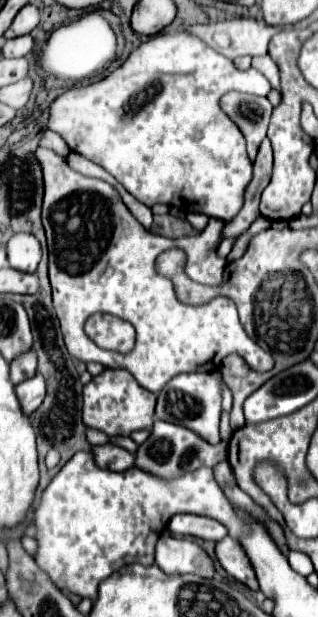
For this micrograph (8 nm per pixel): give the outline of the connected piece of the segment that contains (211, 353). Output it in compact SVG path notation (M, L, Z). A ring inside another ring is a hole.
M38 148L36 158L42 164L44 170L44 206L42 206L42 224L48 238L48 250L50 250L50 284L52 284L52 296L54 296L54 308L60 318L62 334L68 352L72 358L90 364L100 362L106 368L122 368L128 370L140 386L146 390L158 394L162 386L182 372L194 372L194 370L212 370L218 368L220 362L228 354L238 354L254 370L270 370L274 366L274 358L270 352L266 352L260 344L256 344L248 334L244 332L236 304L226 296L216 296L208 304L190 306L176 298L174 282L156 270L156 259L161 250L180 248L186 254L185 273L194 282L206 284L206 286L220 286L222 272L226 266L226 258L218 256L218 244L221 240L221 232L224 222L217 218L210 218L206 228L200 233L176 238L164 238L144 228L126 208L116 188L112 188L108 182L82 176L74 172L66 158L60 158L58 154L52 154L48 148ZM94 312L106 312L112 316L118 316L126 322L130 322L136 328L136 344L128 354L118 354L114 350L98 348L86 334L84 334L84 320Z

